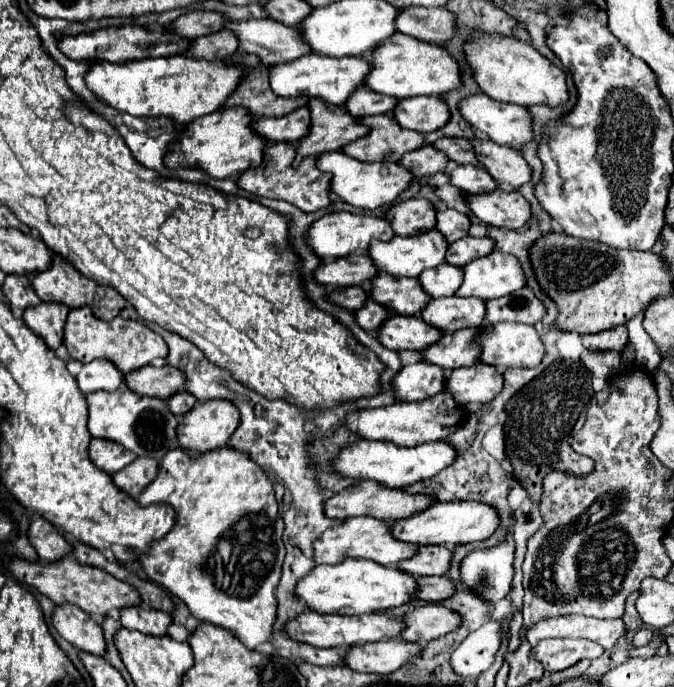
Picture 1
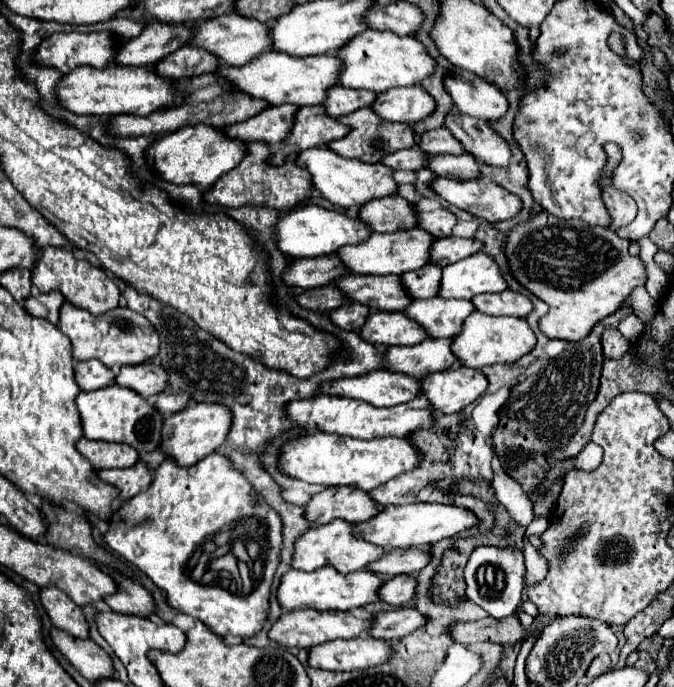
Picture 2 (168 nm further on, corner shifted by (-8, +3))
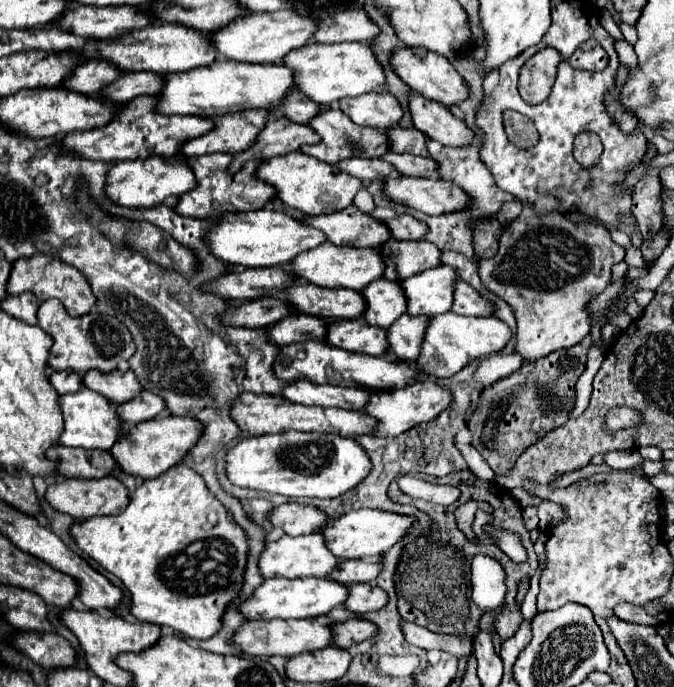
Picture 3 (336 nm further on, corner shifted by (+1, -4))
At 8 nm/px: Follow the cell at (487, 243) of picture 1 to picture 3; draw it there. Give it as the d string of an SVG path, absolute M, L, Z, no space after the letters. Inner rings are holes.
M424 239L388 241L386 245L380 245L380 251L384 251L384 259L388 263L388 277L400 281L442 265L442 251Z

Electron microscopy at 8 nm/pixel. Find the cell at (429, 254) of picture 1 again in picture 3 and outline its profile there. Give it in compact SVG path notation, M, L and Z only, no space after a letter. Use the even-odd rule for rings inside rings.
M322 243L322 247L316 247L314 251L306 251L306 255L298 255L298 259L294 259L294 263L290 263L290 269L298 279L304 279L304 281L320 285L320 287L350 287L350 289L360 291L368 283L372 283L374 279L380 279L384 275L386 263L382 259L380 249L374 249L374 247L356 249L356 247Z

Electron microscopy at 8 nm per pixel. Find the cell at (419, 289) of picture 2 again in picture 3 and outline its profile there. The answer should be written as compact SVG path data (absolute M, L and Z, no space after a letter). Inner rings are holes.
M376 279L370 287L362 289L366 295L366 315L364 321L378 327L390 327L402 313L406 313L408 299L398 281Z

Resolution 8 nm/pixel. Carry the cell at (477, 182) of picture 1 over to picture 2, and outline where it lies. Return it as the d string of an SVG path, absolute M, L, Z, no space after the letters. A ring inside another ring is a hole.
M435 154L429 156L427 168L433 170L437 176L453 178L453 180L473 180L479 176L479 162L471 154L451 156L451 154Z

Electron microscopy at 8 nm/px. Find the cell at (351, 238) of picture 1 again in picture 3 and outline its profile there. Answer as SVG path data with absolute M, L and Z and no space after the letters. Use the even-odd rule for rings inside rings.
M272 209L234 213L228 215L228 219L222 217L220 223L210 231L208 239L216 257L238 267L278 267L282 263L290 263L302 251L310 251L326 243L326 235L320 229Z

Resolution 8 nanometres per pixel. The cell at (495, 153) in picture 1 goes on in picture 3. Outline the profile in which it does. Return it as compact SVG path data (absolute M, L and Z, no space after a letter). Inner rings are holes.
M410 95L410 113L416 129L426 133L430 139L446 147L468 147L474 139L474 131L450 113L450 109L424 99L422 95Z

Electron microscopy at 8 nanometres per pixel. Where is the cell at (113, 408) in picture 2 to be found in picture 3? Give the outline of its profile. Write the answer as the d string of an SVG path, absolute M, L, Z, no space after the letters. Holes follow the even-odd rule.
M82 389L78 393L62 395L60 407L64 415L64 433L60 437L60 445L66 447L82 447L82 449L112 449L112 445L122 437L126 431L124 421L116 415L116 405L112 405L104 395Z

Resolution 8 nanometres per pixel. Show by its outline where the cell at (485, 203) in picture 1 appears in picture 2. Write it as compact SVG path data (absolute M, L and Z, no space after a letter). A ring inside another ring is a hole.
M435 178L433 182L429 182L429 186L449 204L489 224L509 220L521 210L521 200L517 196L507 192L503 186L485 182L481 178L465 182L451 178Z

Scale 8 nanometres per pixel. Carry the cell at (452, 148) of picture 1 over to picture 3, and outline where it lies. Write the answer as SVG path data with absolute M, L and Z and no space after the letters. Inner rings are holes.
M394 127L386 133L390 133L390 151L422 155L422 157L430 155L428 153L428 135L424 135L422 131Z

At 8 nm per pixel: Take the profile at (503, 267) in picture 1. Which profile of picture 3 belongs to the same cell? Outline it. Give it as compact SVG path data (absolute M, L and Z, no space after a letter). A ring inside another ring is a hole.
M440 265L402 281L410 315L440 315L452 309L458 281L456 267Z

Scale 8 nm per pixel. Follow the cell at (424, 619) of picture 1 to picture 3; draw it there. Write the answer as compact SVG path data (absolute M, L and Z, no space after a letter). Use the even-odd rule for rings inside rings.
M358 617L344 621L344 623L334 623L332 627L334 627L334 631L338 631L338 639L334 639L334 645L342 647L342 649L350 649L354 643L362 643L362 641L378 635L376 623L358 619Z

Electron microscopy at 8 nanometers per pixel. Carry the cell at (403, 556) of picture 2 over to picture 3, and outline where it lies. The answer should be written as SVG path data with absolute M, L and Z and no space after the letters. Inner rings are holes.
M346 559L338 565L332 579L344 585L354 583L374 583L382 573L382 563L378 559Z

